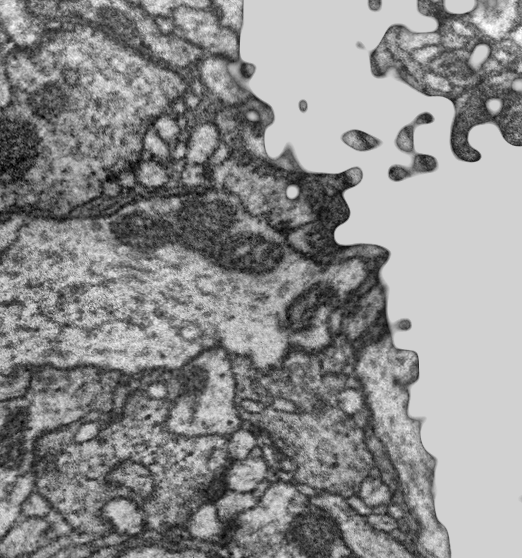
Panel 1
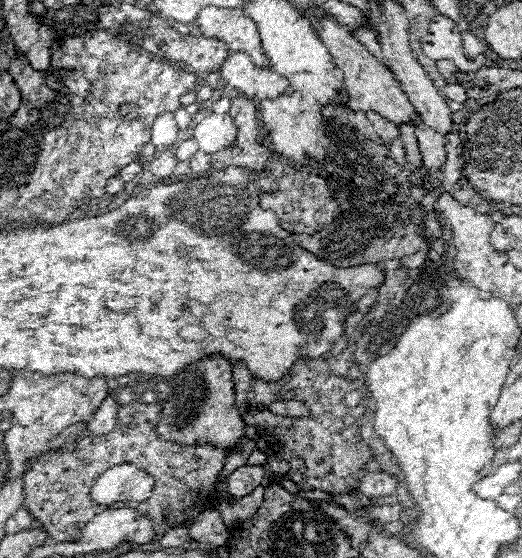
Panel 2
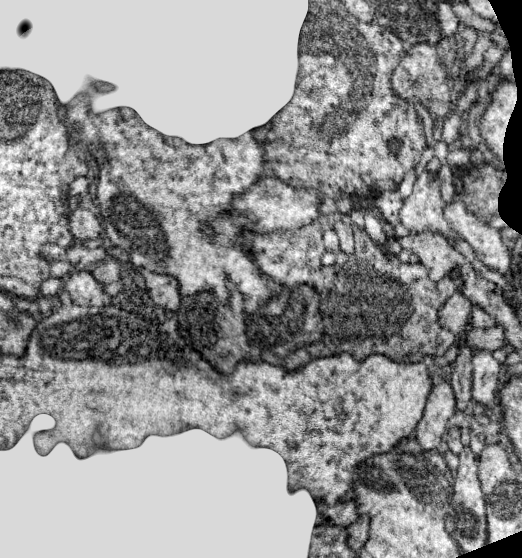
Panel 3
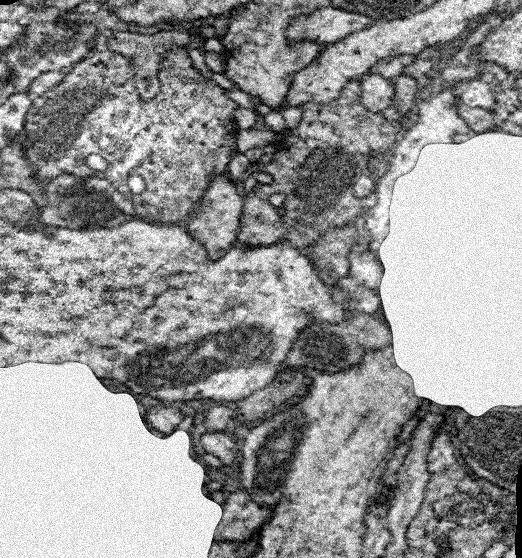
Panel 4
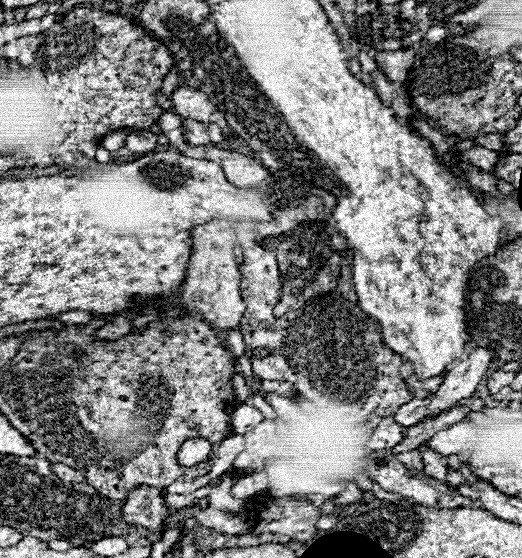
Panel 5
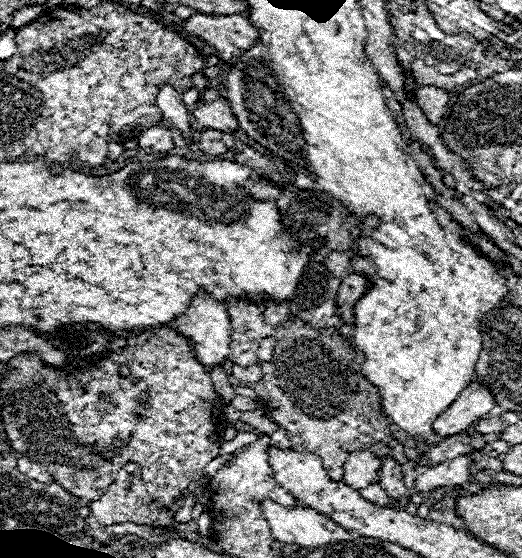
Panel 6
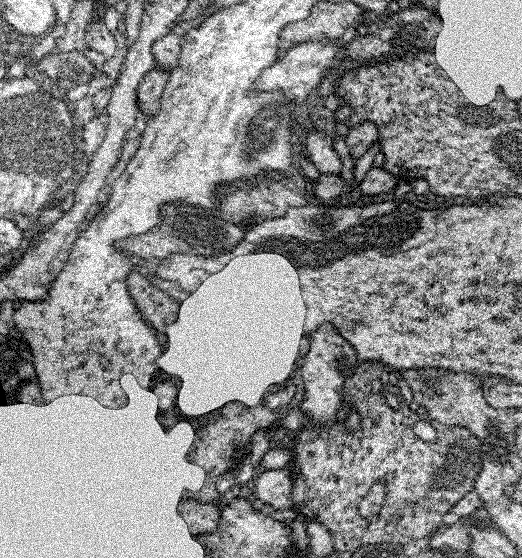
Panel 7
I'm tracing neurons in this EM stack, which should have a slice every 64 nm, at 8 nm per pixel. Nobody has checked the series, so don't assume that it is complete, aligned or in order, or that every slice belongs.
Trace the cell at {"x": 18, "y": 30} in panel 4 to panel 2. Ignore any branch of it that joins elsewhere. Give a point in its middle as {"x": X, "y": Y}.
{"x": 14, "y": 548}

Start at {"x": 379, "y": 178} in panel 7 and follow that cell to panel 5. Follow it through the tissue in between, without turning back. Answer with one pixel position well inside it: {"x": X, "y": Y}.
{"x": 141, "y": 141}

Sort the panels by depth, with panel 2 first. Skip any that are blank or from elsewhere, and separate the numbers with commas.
2, 1, 7, 4, 6, 3, 5

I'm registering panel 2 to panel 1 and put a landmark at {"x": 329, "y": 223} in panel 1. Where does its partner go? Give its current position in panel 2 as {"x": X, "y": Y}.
{"x": 334, "y": 229}

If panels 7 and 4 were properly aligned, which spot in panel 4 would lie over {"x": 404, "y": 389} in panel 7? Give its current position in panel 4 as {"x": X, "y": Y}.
{"x": 124, "y": 198}

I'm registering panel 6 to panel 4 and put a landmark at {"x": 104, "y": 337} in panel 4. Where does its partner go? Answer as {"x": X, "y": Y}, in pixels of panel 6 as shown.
{"x": 94, "y": 217}

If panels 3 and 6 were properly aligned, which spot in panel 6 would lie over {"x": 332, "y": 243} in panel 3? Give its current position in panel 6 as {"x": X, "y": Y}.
{"x": 252, "y": 354}

